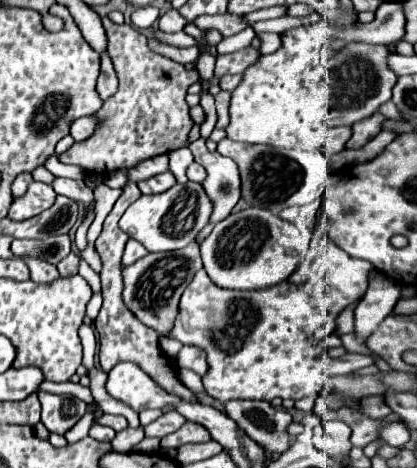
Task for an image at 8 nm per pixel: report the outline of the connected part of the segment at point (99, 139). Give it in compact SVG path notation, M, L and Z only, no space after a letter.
M102 18L108 36L108 54L114 62L114 70L120 76L118 92L108 98L94 114L98 128L82 142L74 142L58 158L66 164L76 164L88 174L108 176L114 170L130 168L140 160L168 154L172 150L188 146L188 132L194 126L188 104L184 100L190 84L200 76L194 70L154 52L148 46L148 38L128 24L114 24L110 18Z

